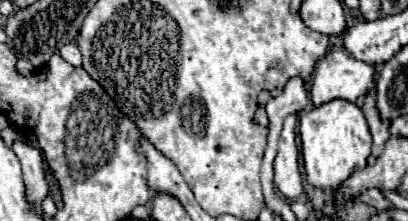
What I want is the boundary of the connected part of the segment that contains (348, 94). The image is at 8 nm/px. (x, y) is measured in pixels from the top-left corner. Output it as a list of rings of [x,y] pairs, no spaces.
[[[342,46],[332,48],[314,68],[312,88],[310,88],[312,102],[314,102],[314,106],[320,106],[334,98],[344,98],[348,102],[356,102],[360,96],[366,96],[366,92],[370,88],[374,88],[374,74],[376,74],[376,68],[372,64],[354,60],[354,56],[350,56],[346,52],[346,48],[342,48]]]

